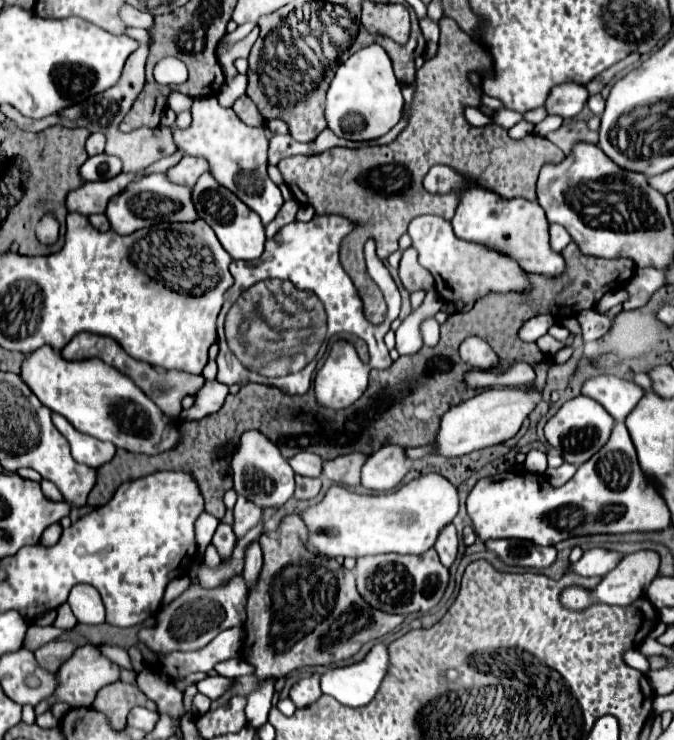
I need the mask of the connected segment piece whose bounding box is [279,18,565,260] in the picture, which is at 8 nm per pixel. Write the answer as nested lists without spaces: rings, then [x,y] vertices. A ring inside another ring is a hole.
[[[441,18],[439,30],[439,54],[417,70],[413,100],[403,106],[407,126],[391,144],[367,148],[335,146],[323,154],[291,156],[279,162],[285,184],[299,202],[309,202],[317,214],[345,214],[349,220],[359,222],[357,232],[367,230],[367,236],[377,242],[377,256],[381,260],[399,248],[399,236],[407,232],[415,216],[439,214],[447,220],[453,218],[459,198],[455,194],[433,196],[423,188],[423,178],[431,166],[453,166],[503,198],[523,196],[535,202],[535,182],[541,166],[565,158],[547,138],[527,134],[521,140],[513,140],[501,126],[475,128],[465,120],[463,108],[481,104],[481,88],[471,86],[467,74],[475,70],[485,78],[493,72],[493,60],[489,50],[465,34],[455,20]],[[377,212],[381,216],[375,222],[373,214]]]

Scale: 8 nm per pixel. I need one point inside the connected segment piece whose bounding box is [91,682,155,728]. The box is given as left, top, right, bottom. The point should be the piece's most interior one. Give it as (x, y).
(115, 701)

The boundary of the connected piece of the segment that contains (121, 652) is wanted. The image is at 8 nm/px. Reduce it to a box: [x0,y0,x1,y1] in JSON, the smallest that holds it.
[99,645,133,670]

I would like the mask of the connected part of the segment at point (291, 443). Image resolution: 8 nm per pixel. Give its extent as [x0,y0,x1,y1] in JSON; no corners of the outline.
[89,242,635,520]

